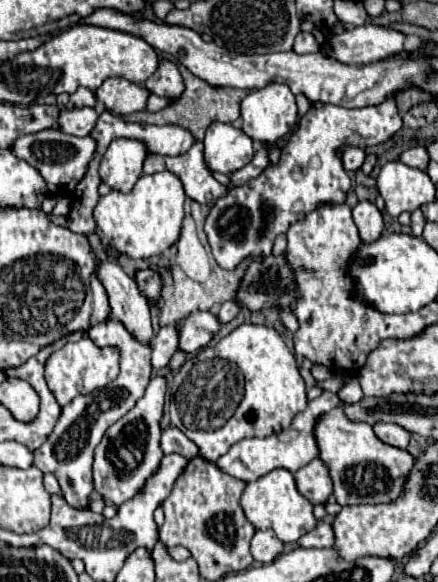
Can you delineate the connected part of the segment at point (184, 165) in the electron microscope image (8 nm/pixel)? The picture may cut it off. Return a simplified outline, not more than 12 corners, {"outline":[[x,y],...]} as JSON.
{"outline":[[204,144],[186,154],[148,154],[144,174],[164,170],[182,180],[186,196],[214,206],[228,186],[204,162]]}

